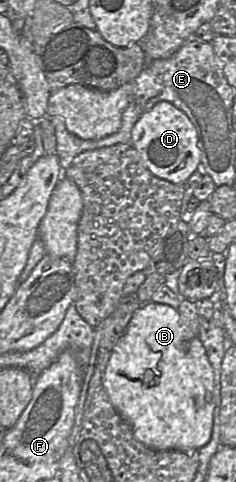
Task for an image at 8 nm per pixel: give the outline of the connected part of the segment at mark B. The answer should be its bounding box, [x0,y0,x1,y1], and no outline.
[102,303,214,451]

